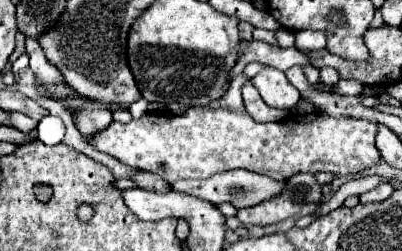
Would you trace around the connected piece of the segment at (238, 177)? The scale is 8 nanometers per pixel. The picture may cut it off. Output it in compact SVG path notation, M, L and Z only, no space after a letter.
M227 170L221 174L215 174L211 178L205 180L179 180L175 184L171 184L171 190L181 192L181 194L189 194L201 200L207 200L211 204L221 204L221 202L229 202L235 208L247 208L247 206L255 206L261 204L263 200L269 200L271 196L279 194L283 190L283 182L271 180L269 176L259 176L259 174L251 174L247 170Z

